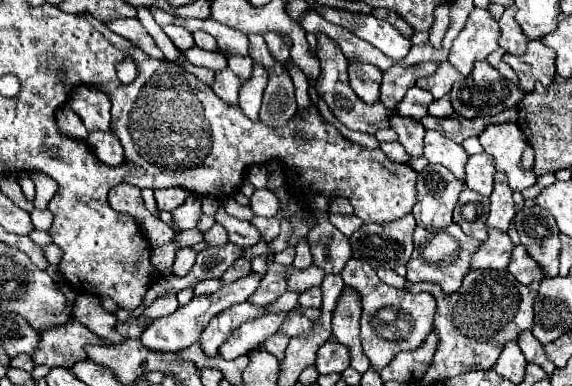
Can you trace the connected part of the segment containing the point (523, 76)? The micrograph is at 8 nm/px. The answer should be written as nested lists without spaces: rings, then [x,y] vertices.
[[[540,40],[528,42],[528,50],[522,56],[506,54],[504,62],[518,74],[518,86],[524,92],[532,92],[534,84],[540,80],[546,80],[548,84],[554,82],[556,66],[554,66],[556,54],[548,46],[544,46]]]

